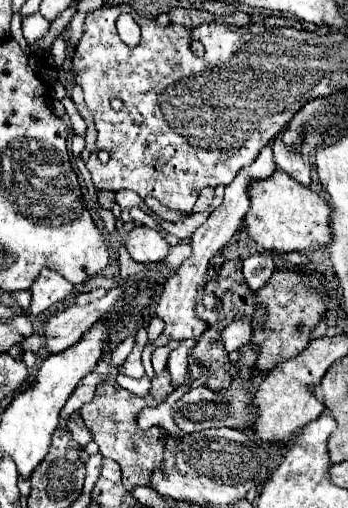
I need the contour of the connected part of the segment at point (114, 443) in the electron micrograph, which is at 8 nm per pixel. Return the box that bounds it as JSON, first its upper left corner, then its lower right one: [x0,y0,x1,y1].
[81,370,173,492]

